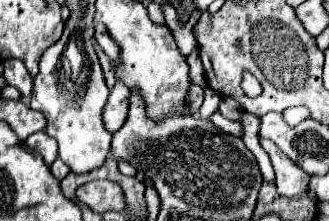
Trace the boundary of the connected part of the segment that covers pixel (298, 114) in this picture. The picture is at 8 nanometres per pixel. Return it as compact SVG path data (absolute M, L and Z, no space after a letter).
M291 107L291 109L285 109L285 111L283 111L283 117L285 117L285 121L287 121L289 125L297 125L297 123L301 123L303 119L309 117L309 111L305 111L303 107Z

